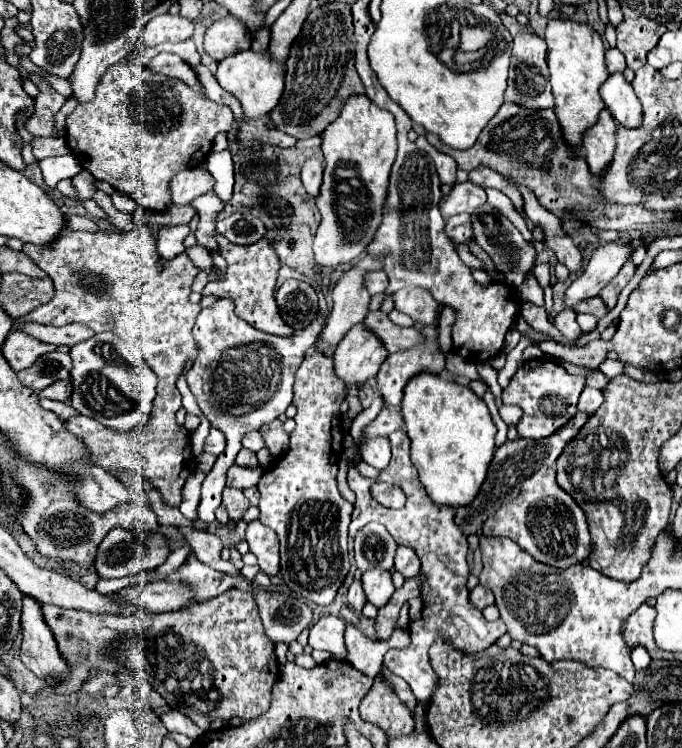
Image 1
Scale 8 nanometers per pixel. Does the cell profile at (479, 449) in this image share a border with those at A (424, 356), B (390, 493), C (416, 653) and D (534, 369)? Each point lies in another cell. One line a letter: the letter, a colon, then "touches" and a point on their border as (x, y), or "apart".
A: touches (411, 378)
B: apart
C: touches (418, 475)
D: apart

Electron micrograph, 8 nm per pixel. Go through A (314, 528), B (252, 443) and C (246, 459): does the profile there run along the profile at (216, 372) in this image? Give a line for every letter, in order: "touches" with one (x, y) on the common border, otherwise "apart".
A: touches (296, 371)
B: touches (245, 434)
C: touches (237, 454)

